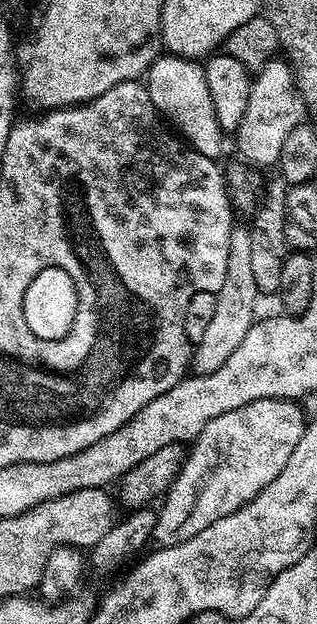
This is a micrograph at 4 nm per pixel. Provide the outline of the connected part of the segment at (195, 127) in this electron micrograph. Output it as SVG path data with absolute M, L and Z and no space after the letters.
M162 53L159 59L157 56L146 68L144 82L146 98L152 101L159 116L194 150L208 159L217 160L222 151L224 132L218 128L212 109L212 97L208 97L203 64L192 59L183 59L181 55Z

